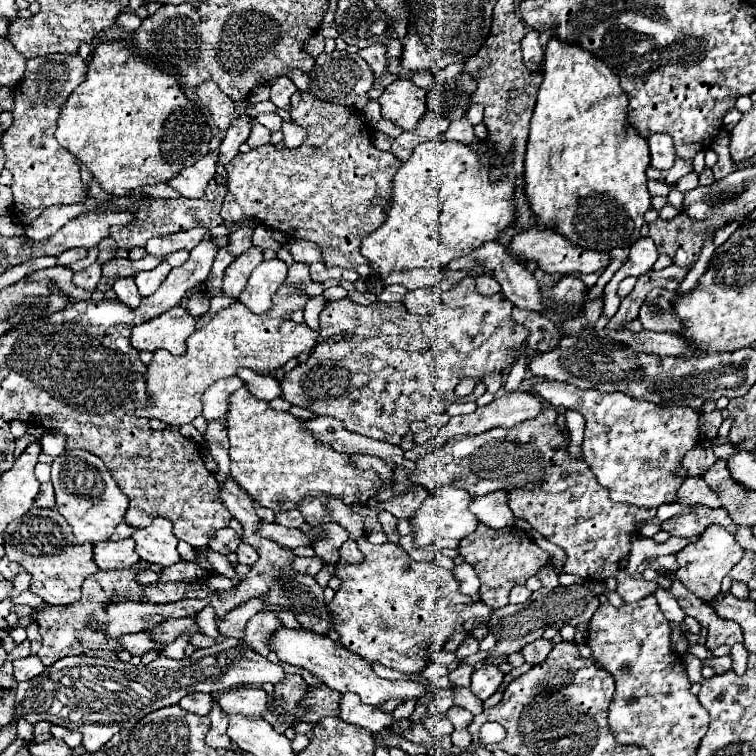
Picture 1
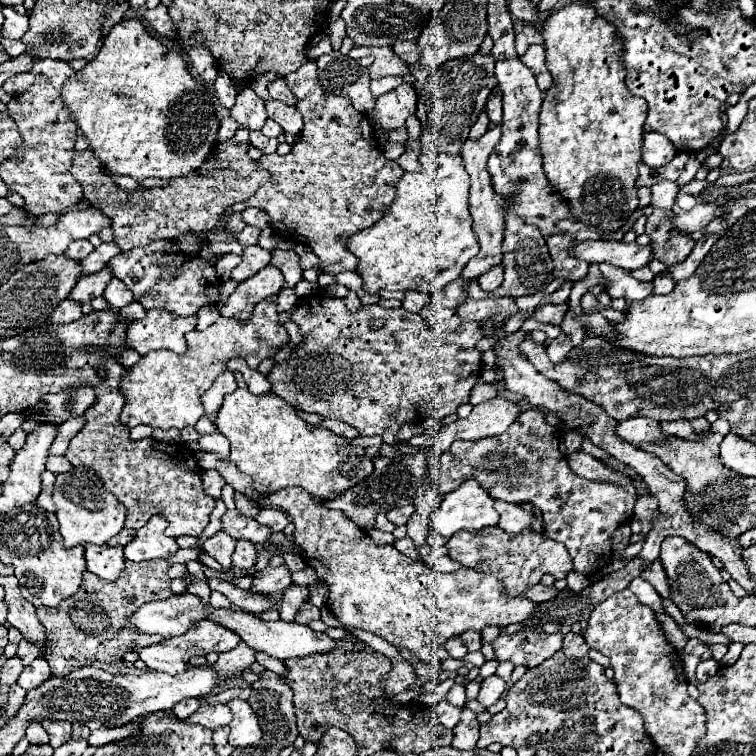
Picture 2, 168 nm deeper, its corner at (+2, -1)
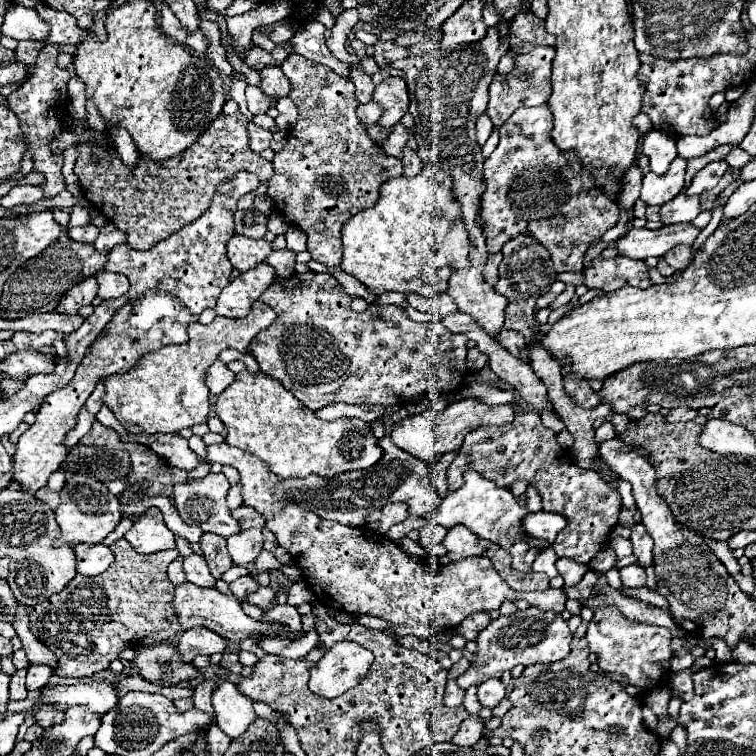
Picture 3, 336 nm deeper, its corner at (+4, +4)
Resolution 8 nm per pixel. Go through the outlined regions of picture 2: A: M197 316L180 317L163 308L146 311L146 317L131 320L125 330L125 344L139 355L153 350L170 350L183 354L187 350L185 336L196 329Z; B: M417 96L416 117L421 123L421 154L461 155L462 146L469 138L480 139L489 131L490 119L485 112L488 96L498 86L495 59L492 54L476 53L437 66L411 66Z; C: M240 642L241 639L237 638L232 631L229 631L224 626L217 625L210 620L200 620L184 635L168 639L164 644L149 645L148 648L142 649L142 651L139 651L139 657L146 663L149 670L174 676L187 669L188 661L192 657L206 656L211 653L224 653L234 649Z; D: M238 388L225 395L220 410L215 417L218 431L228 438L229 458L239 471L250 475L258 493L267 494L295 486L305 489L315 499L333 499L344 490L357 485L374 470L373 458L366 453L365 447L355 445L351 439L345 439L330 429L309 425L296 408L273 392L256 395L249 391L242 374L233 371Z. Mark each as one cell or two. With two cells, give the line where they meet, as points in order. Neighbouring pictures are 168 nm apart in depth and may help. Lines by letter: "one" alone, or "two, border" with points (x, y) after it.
A: one
B: two, border (484, 112), (477, 117), (470, 127), (468, 131), (469, 137)
C: one
D: one

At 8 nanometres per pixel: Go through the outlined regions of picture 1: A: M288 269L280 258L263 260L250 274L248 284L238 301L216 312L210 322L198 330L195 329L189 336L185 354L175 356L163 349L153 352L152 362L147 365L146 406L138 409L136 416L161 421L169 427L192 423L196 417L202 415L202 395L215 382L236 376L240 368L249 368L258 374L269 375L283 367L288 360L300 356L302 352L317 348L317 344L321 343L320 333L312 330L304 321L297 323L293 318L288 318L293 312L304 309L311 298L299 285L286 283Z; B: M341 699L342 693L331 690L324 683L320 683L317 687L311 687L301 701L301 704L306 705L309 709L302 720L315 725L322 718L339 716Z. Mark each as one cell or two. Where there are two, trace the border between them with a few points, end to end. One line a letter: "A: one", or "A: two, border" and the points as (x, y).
A: two, border (285, 283), (273, 294), (271, 306), (264, 313), (252, 311), (241, 301), (238, 301)
B: one

